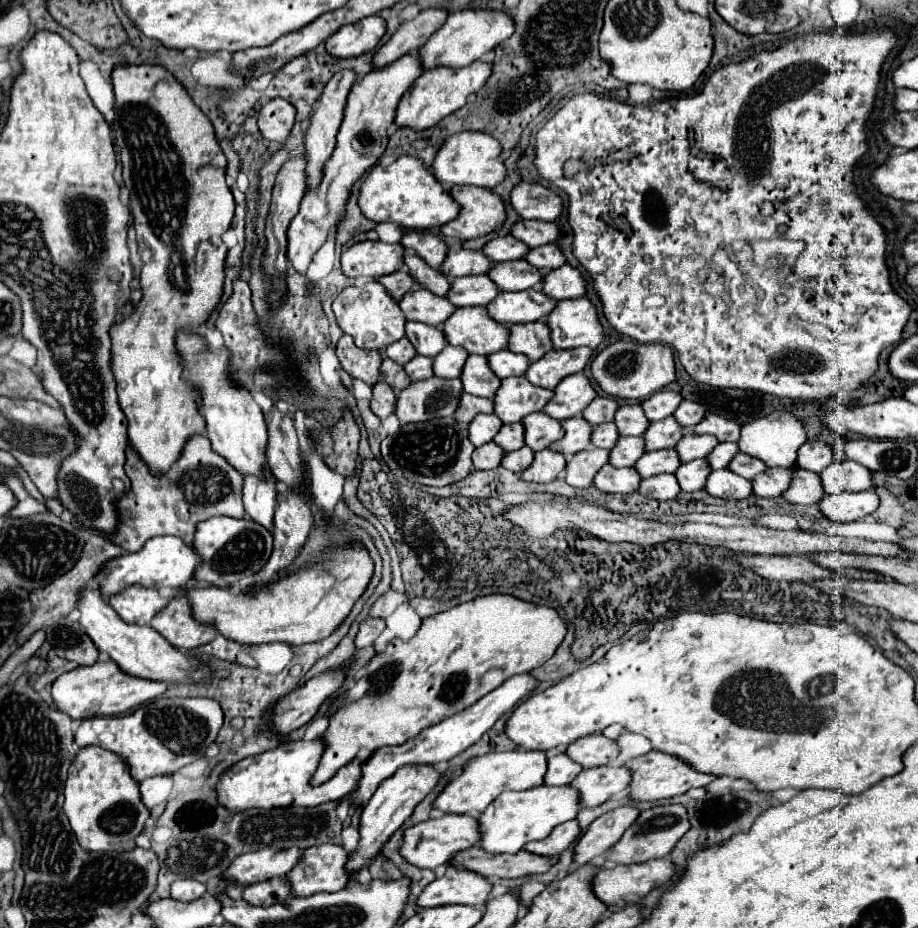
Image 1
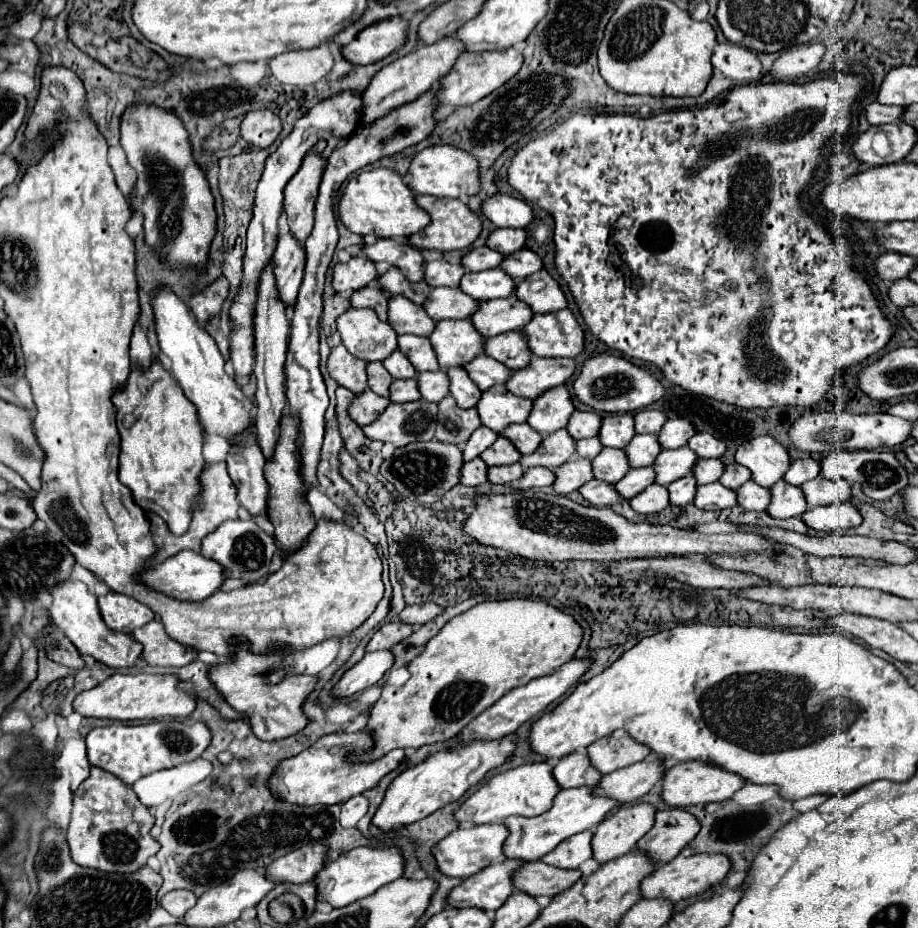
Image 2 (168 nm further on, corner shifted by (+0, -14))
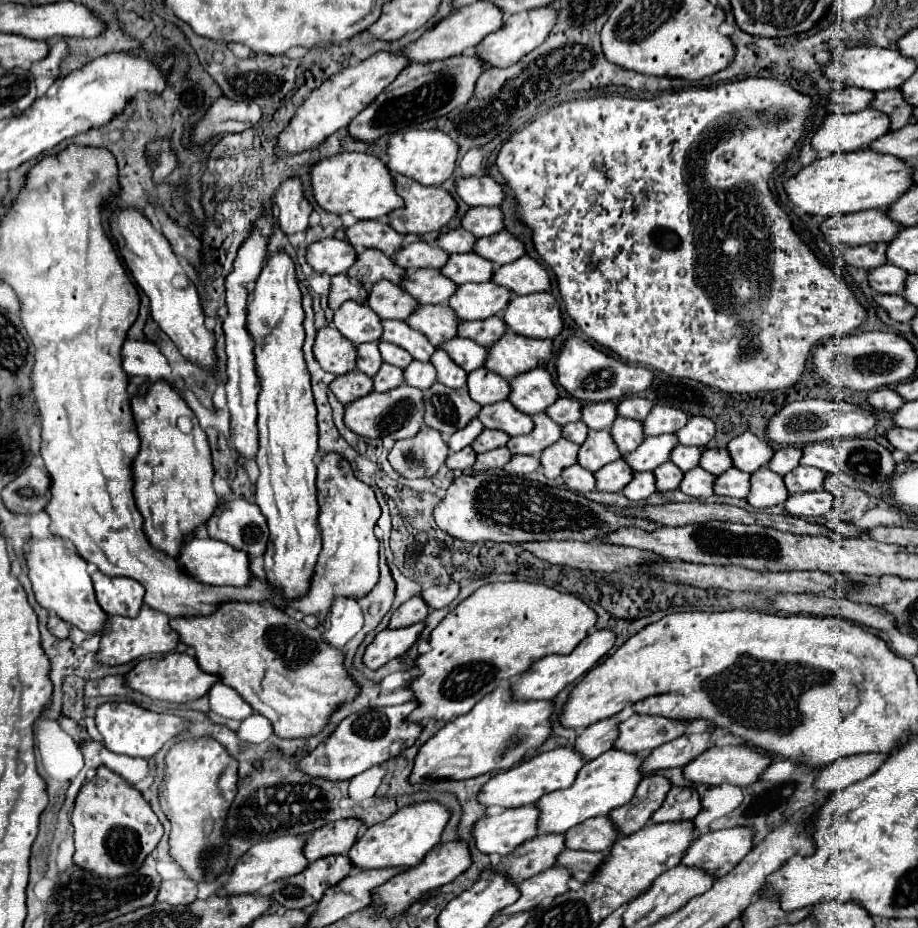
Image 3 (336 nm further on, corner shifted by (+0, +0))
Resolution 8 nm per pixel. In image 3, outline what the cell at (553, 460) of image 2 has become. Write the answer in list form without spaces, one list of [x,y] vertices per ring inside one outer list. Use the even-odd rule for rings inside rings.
[[[535,414],[533,416],[535,428],[525,434],[525,436],[515,436],[507,442],[507,448],[513,454],[541,454],[545,448],[553,446],[557,442],[557,438],[563,438],[561,434],[561,426],[557,422],[551,422],[551,418],[547,418],[547,414]]]

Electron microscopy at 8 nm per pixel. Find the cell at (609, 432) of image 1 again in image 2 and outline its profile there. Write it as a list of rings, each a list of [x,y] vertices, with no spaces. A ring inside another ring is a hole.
[[[585,438],[585,440],[577,440],[575,444],[575,452],[581,456],[581,458],[587,458],[587,460],[593,460],[599,452],[601,452],[601,442],[595,440],[595,438]]]

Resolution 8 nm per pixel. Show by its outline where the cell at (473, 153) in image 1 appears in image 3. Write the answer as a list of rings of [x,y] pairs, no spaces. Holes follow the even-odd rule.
[[[409,130],[403,134],[393,134],[389,138],[389,170],[393,174],[409,176],[423,186],[441,186],[447,178],[453,176],[457,164],[459,146],[441,130]]]

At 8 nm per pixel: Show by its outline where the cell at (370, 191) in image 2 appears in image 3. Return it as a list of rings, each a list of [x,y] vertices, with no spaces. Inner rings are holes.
[[[345,152],[333,158],[327,158],[313,166],[313,196],[321,208],[333,214],[353,214],[359,220],[379,220],[391,214],[393,210],[403,208],[403,198],[395,192],[393,174],[385,162],[373,154]]]

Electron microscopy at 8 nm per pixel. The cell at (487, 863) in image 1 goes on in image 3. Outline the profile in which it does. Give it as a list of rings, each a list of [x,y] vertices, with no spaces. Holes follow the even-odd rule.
[[[563,850],[557,856],[555,866],[563,866],[571,872],[571,876],[579,882],[585,882],[593,876],[595,868],[603,862],[607,854],[605,852],[573,852],[573,850]]]

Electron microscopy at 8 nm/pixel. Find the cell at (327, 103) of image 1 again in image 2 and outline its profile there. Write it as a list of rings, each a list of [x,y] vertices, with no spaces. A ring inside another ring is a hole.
[[[309,154],[301,170],[285,186],[283,210],[287,214],[291,234],[299,242],[305,242],[313,230],[315,200],[317,200],[319,182],[323,176],[323,166],[325,162],[317,154]]]

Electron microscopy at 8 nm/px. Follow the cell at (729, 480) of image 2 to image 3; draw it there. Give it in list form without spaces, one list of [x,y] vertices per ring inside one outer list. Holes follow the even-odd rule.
[[[707,448],[701,456],[699,466],[705,468],[707,472],[711,472],[713,476],[721,476],[725,470],[729,470],[733,466],[733,460],[731,460],[731,454],[727,448]]]

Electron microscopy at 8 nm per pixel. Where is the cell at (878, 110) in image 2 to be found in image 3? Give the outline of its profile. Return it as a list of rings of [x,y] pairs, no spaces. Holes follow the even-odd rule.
[[[845,88],[845,90],[831,94],[831,102],[827,108],[831,110],[831,106],[833,106],[837,112],[861,112],[861,110],[869,108],[873,100],[875,100],[875,94],[869,90]]]

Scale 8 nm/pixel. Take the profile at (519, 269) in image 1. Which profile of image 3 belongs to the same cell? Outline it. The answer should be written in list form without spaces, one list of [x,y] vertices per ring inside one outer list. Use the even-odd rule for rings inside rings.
[[[475,252],[469,254],[453,254],[449,256],[449,262],[441,268],[441,274],[445,274],[455,284],[467,284],[467,282],[489,282],[493,278],[495,266],[487,258],[481,258]]]

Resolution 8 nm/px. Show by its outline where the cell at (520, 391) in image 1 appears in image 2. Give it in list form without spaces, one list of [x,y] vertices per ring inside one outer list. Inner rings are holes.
[[[497,386],[485,390],[475,408],[481,416],[483,426],[491,428],[493,432],[501,432],[509,424],[525,422],[533,408],[533,402],[511,394],[505,386]]]

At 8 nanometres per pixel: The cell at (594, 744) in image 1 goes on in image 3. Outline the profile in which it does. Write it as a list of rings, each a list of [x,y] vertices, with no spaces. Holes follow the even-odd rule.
[[[633,714],[629,720],[619,724],[619,736],[613,748],[631,754],[651,752],[653,748],[681,736],[687,726],[689,722],[677,722],[661,716]]]

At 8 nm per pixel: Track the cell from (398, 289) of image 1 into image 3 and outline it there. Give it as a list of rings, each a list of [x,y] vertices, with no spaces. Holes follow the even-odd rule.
[[[337,274],[333,276],[331,292],[329,292],[329,306],[337,310],[345,300],[355,300],[355,302],[367,302],[369,292],[361,286],[361,282],[351,280],[347,274]]]

